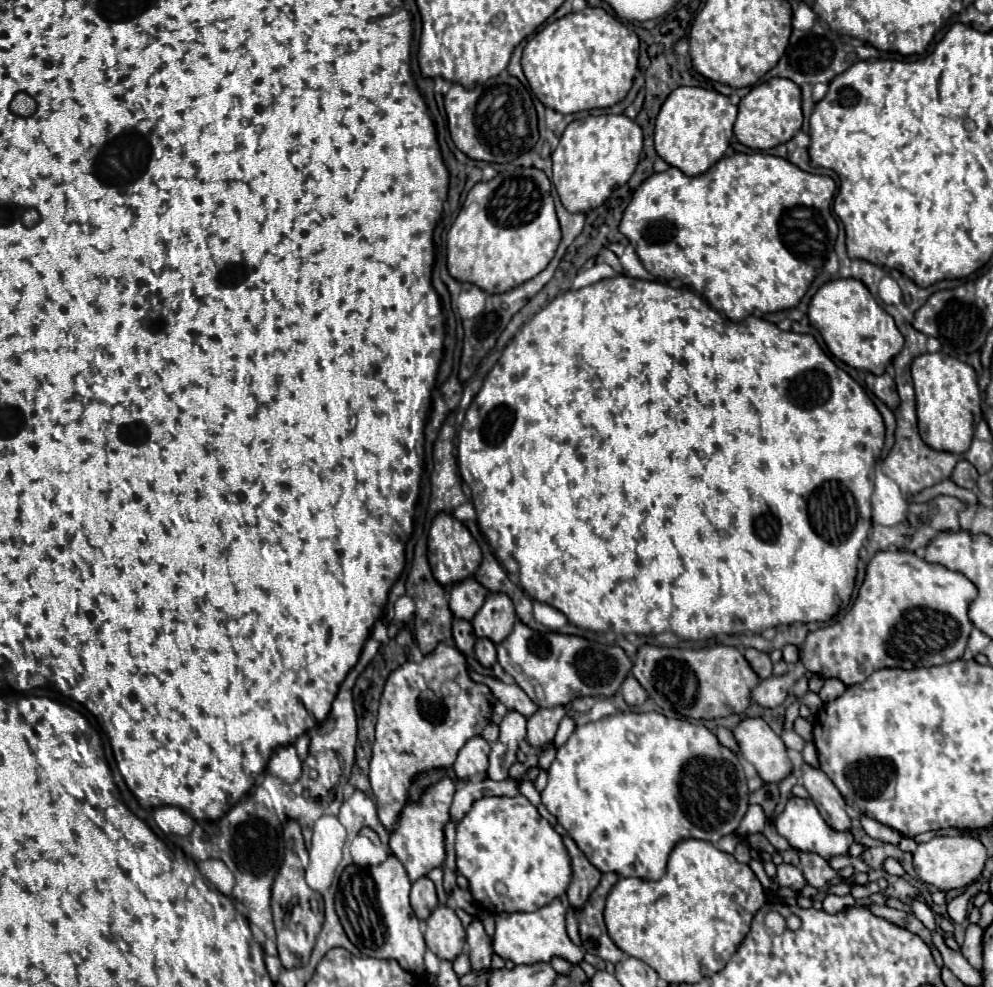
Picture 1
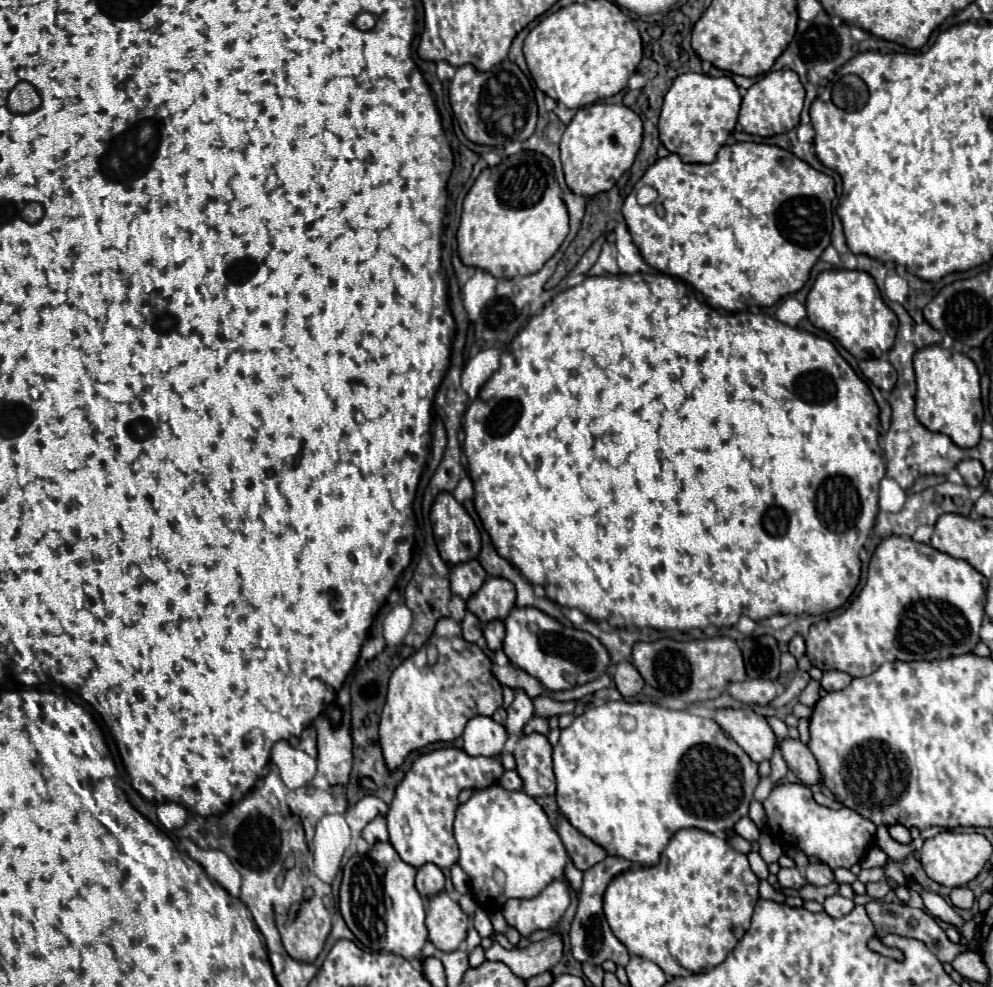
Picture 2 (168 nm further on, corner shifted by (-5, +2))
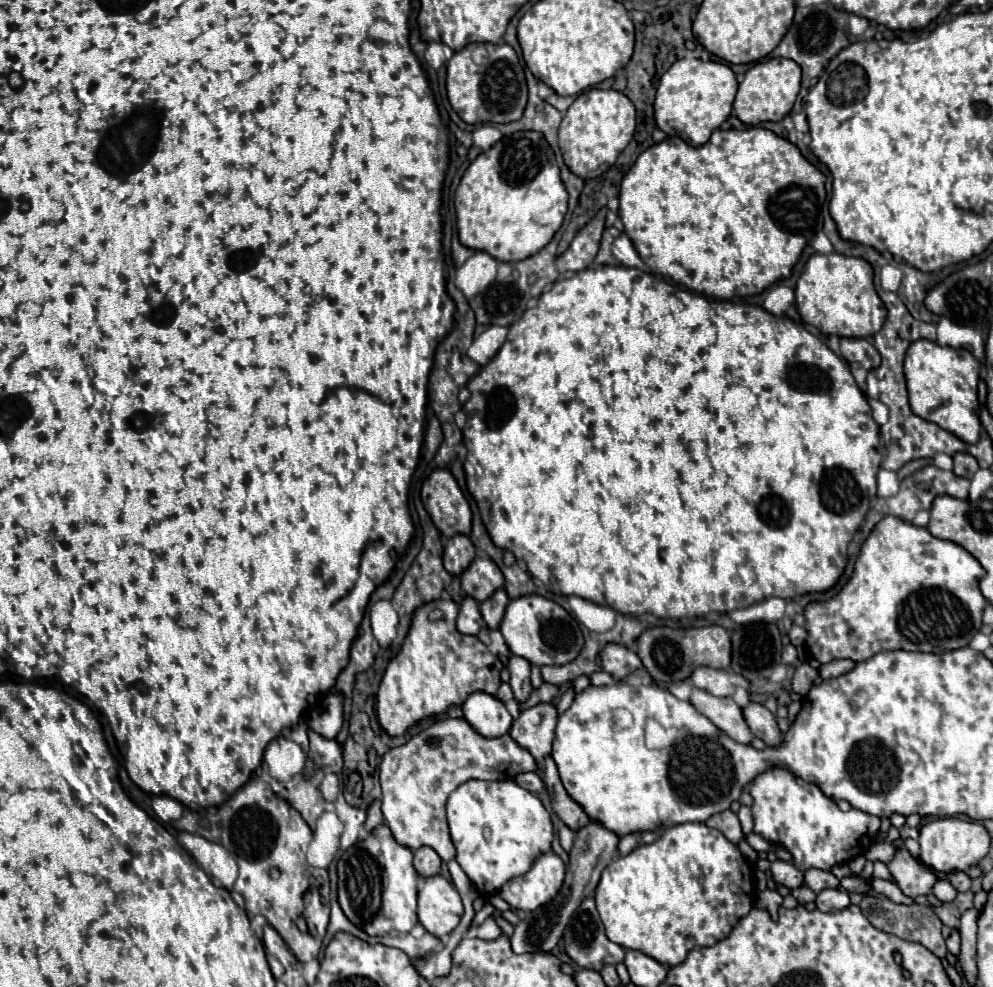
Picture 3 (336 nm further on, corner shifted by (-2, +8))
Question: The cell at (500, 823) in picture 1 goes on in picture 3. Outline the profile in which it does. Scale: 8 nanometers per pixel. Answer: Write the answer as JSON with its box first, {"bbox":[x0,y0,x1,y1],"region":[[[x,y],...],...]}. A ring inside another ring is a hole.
{"bbox":[446,779,554,895],"region":[[[512,779],[462,783],[450,793],[448,803],[446,803],[446,813],[448,813],[450,835],[456,847],[456,861],[460,863],[462,871],[470,877],[470,881],[476,885],[478,893],[482,895],[498,893],[506,881],[524,875],[532,867],[536,857],[552,849],[554,829],[552,829],[552,819],[548,811],[544,809],[542,801],[534,793],[522,787],[516,787]]]}

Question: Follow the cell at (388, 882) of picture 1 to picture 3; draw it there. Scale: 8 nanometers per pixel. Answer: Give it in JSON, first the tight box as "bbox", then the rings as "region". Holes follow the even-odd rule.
{"bbox":[338,825,418,935],"region":[[[388,825],[374,827],[368,837],[344,851],[344,855],[338,859],[338,901],[344,911],[344,915],[364,929],[368,935],[386,935],[392,929],[408,933],[416,923],[416,885],[418,885],[418,873],[412,865],[412,851],[404,845],[400,845]]]}

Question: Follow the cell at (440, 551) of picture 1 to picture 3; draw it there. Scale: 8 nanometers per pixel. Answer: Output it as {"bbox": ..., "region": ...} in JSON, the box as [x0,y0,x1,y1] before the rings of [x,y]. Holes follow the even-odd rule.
{"bbox":[422,467,472,537],"region":[[[448,467],[434,469],[422,485],[422,503],[444,537],[470,533],[472,511]]]}

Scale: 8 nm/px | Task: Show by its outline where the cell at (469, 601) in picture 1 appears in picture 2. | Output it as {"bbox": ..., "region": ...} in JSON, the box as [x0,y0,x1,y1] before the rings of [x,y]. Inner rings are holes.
{"bbox":[451,561,487,601],"region":[[[467,561],[451,567],[451,591],[463,601],[467,601],[473,593],[477,593],[485,579],[487,573],[479,565],[479,561]]]}

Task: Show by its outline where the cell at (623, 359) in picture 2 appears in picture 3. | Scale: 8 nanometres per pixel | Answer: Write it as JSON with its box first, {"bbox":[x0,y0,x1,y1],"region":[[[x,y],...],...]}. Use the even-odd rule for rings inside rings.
{"bbox":[462,265,884,619],"region":[[[600,265],[596,269],[582,269],[578,273],[566,275],[564,279],[558,279],[552,285],[552,289],[548,291],[548,295],[542,293],[538,297],[536,305],[526,309],[526,313],[522,315],[520,321],[512,323],[504,345],[470,379],[468,391],[470,391],[470,399],[464,403],[466,425],[462,429],[464,443],[466,443],[466,449],[468,449],[466,461],[464,461],[466,485],[468,485],[468,491],[472,493],[472,497],[478,503],[484,527],[486,527],[490,539],[494,541],[494,545],[498,545],[498,547],[502,547],[506,551],[512,551],[514,557],[524,561],[528,571],[536,579],[540,579],[546,587],[550,587],[554,593],[578,595],[578,597],[588,599],[588,601],[608,605],[614,611],[624,613],[624,615],[646,615],[646,613],[650,613],[654,617],[670,617],[670,619],[704,617],[704,615],[708,615],[712,611],[730,613],[730,611],[740,609],[740,607],[750,607],[752,603],[764,601],[768,597],[792,599],[792,597],[798,597],[798,595],[804,595],[804,593],[826,591],[844,573],[846,559],[848,559],[846,557],[846,547],[852,541],[858,525],[866,517],[872,501],[876,499],[876,473],[878,473],[878,469],[882,465],[882,453],[884,453],[884,447],[878,447],[878,451],[876,451],[876,443],[880,445],[880,441],[882,441],[880,427],[872,419],[872,407],[870,407],[868,399],[864,397],[864,393],[860,393],[860,387],[858,387],[858,383],[854,381],[854,377],[850,373],[850,367],[830,347],[826,347],[818,337],[814,337],[802,325],[794,323],[788,317],[772,315],[772,313],[764,311],[762,307],[748,305],[748,303],[714,301],[714,299],[708,299],[704,295],[680,289],[680,287],[668,283],[666,279],[658,279],[656,275],[644,273],[640,269],[630,269],[630,267],[622,267],[622,265]],[[860,401],[862,401],[862,419],[860,419]],[[864,415],[868,415],[868,419],[872,419],[872,423],[864,423]],[[876,433],[878,433],[878,437],[876,437]]]}

